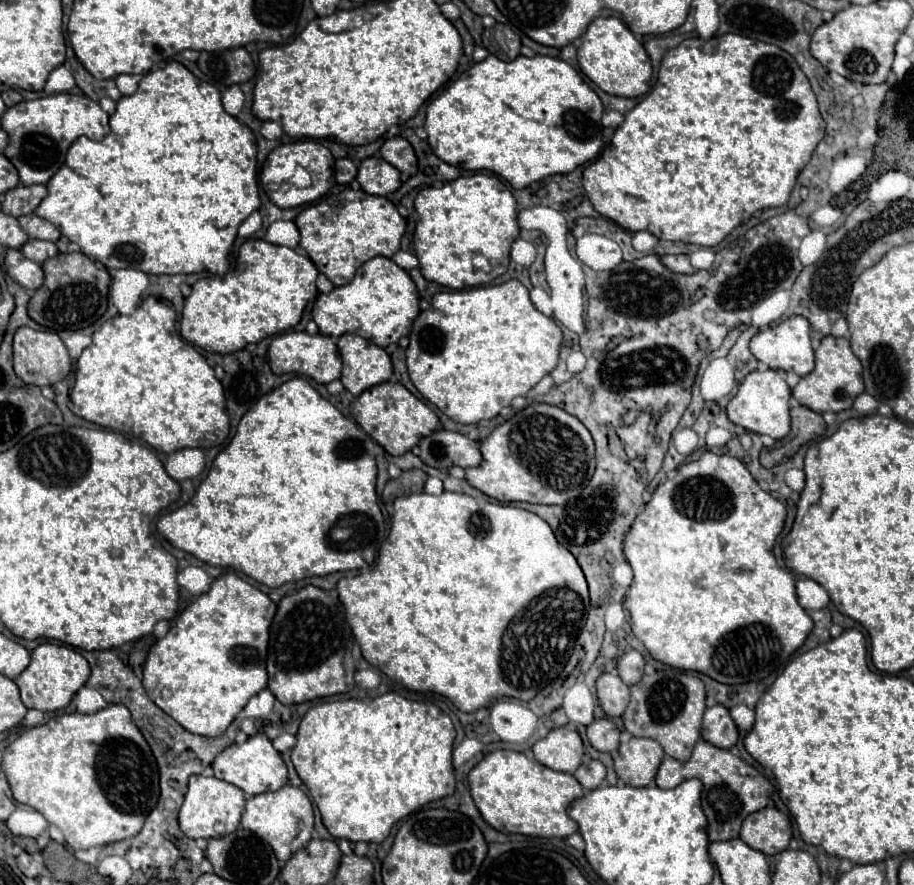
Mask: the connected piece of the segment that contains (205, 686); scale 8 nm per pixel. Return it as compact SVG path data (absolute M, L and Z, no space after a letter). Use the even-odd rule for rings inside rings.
M234 571L219 576L211 590L187 606L169 632L149 648L143 666L143 686L149 698L191 734L221 736L233 718L243 710L245 702L267 686L265 658L269 626L275 610L277 606L269 600L267 594L241 580Z

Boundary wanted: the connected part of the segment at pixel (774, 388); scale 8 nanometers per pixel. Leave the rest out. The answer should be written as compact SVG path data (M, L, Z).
M755 370L745 376L741 382L737 394L727 404L727 416L733 424L755 432L755 434L767 434L775 440L785 438L791 429L790 418L791 390L785 384L785 372L783 370Z

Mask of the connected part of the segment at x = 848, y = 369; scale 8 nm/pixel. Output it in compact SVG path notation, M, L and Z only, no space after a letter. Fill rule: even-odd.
M825 336L821 346L815 350L815 370L799 380L793 388L793 398L815 410L815 412L841 412L853 406L853 400L865 390L861 380L861 362L857 362L855 354L851 352L847 338Z

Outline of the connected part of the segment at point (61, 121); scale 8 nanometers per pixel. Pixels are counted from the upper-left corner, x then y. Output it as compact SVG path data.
M55 94L37 100L23 100L7 108L1 118L1 128L9 134L9 146L3 154L17 168L21 182L25 186L47 184L61 168L67 148L79 136L87 136L91 140L105 138L109 132L109 114L105 114L105 110L87 96Z

